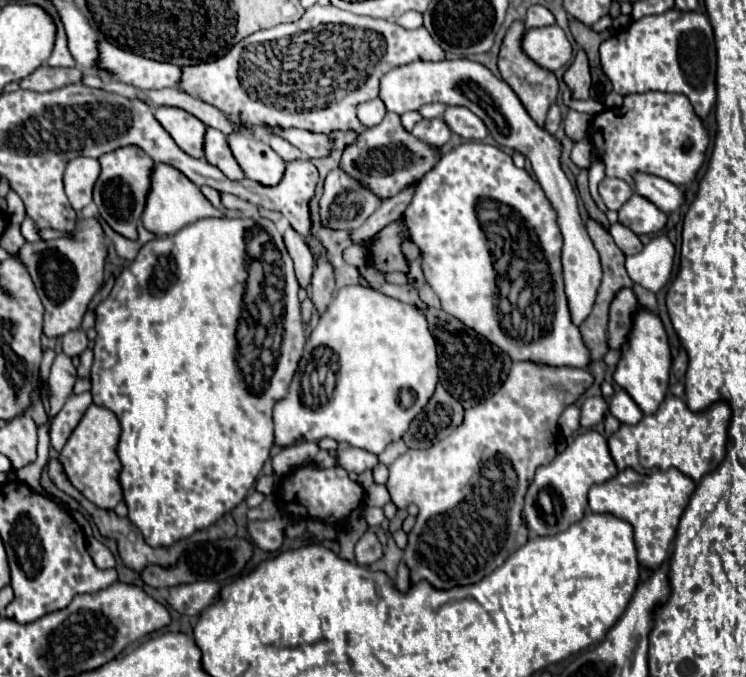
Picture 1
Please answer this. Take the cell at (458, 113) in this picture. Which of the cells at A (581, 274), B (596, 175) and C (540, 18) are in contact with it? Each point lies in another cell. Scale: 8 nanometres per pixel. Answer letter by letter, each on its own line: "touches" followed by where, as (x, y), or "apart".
A: touches (473, 114)
B: apart
C: apart

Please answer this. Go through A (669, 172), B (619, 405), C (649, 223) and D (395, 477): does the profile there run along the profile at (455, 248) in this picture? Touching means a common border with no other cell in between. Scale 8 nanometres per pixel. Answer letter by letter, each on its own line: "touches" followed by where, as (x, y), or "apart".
A: apart
B: apart
C: apart
D: touches (549, 365)

